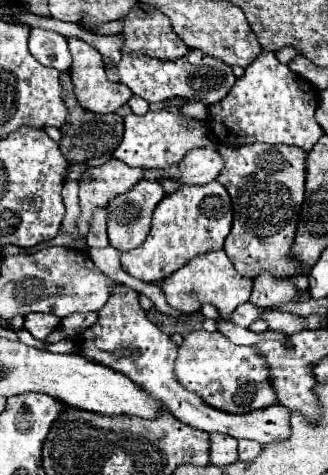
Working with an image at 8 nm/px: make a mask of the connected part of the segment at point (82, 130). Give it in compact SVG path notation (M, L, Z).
M69 72L61 74L61 84L67 90L65 102L67 102L67 110L69 110L69 118L67 118L65 126L61 128L63 140L59 142L63 156L71 164L83 164L91 158L101 158L101 156L113 154L113 150L123 140L123 118L119 114L95 114L95 112L81 108L81 104L75 98L75 92L73 92L73 82L69 78Z

